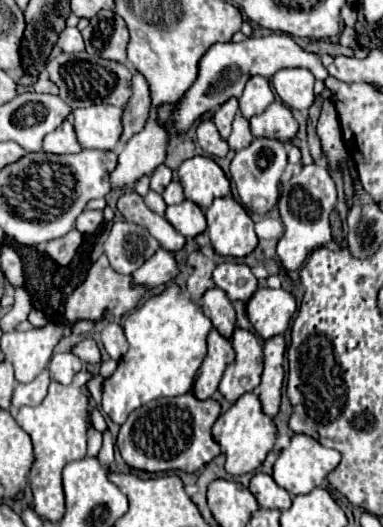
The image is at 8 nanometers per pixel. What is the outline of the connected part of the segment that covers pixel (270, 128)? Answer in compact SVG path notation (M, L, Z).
M274 100L262 114L250 118L250 128L254 136L266 136L290 142L296 136L298 122L294 120L290 108L284 102Z

